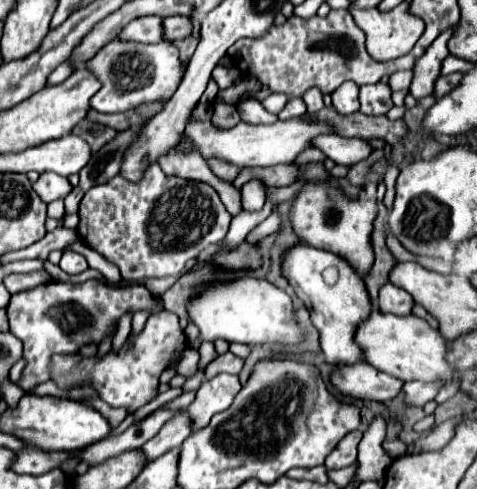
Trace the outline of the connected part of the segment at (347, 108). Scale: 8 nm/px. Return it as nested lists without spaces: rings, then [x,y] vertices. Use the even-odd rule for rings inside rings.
[[[344,82],[332,92],[332,106],[338,110],[338,114],[358,112],[358,90],[360,86],[354,86],[354,82]]]

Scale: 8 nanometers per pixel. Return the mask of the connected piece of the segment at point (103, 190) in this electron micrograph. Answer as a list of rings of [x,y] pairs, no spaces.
[[[148,162],[148,166],[144,168],[144,178],[140,178],[138,182],[130,182],[118,174],[106,184],[92,186],[80,202],[78,216],[78,236],[90,248],[98,250],[110,262],[114,262],[120,268],[124,280],[144,280],[180,274],[186,264],[196,258],[206,246],[218,244],[226,236],[228,224],[232,220],[210,184],[166,176],[158,162]]]

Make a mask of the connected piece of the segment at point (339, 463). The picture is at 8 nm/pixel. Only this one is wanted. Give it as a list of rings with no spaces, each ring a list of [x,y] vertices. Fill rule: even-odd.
[[[360,430],[346,434],[346,438],[342,438],[342,442],[338,442],[338,446],[326,456],[326,468],[340,470],[340,468],[350,466],[356,460],[356,454],[358,454],[356,446],[358,446],[360,438],[362,438]]]

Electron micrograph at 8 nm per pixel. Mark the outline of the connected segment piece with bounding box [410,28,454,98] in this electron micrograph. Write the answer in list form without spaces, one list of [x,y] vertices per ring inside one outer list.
[[[454,28],[442,32],[440,38],[436,38],[434,44],[414,64],[414,70],[412,70],[414,78],[410,84],[410,94],[414,98],[424,98],[424,96],[430,96],[434,92],[434,82],[440,76],[442,60],[448,56],[446,42],[450,40],[452,34],[454,34]]]

